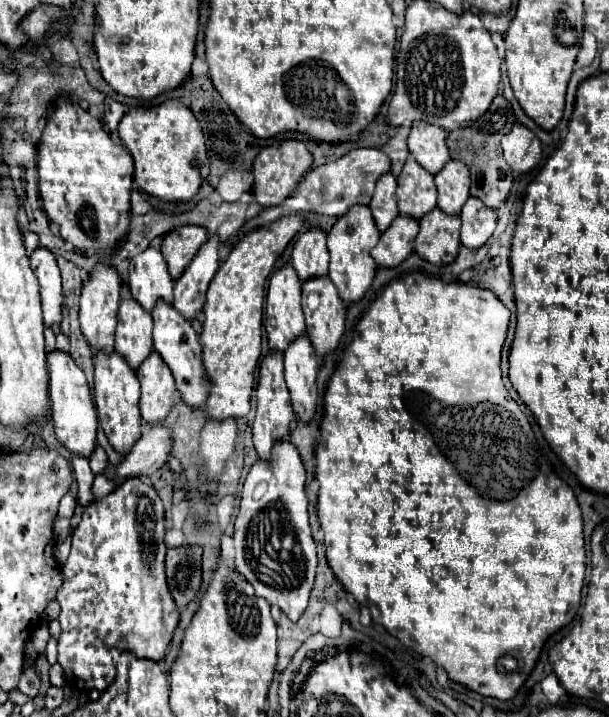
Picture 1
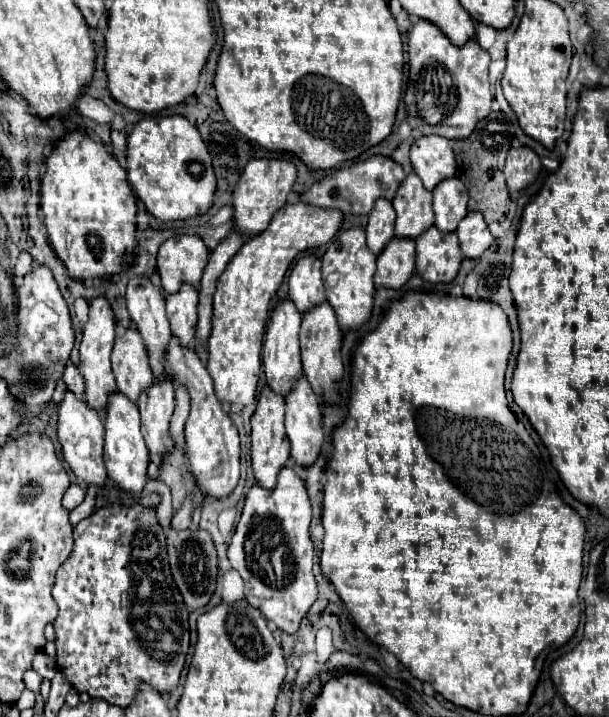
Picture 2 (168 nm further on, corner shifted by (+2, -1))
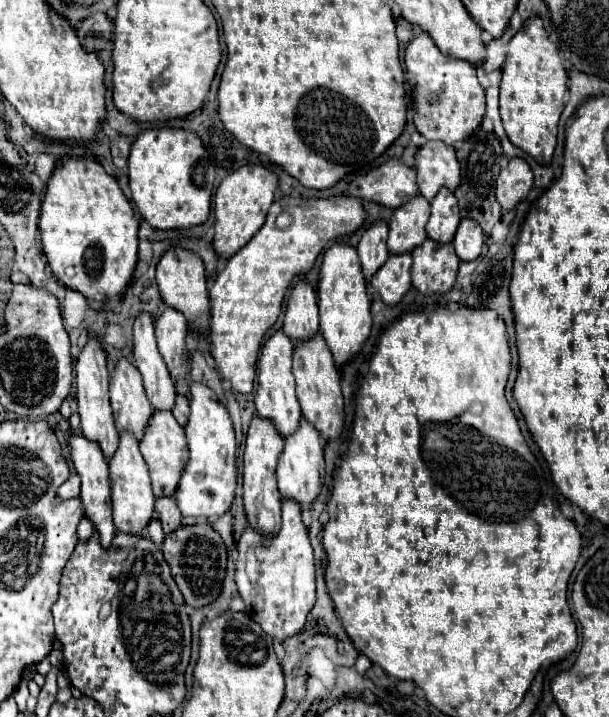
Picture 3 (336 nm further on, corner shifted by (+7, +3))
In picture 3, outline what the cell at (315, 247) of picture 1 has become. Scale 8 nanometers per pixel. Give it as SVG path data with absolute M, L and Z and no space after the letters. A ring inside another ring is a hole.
M297 281L291 289L283 331L291 337L293 343L299 339L311 337L319 329L319 307L317 293L309 281Z

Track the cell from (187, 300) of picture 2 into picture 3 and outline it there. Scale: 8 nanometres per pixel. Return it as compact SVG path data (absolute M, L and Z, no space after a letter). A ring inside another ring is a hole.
M165 307L159 319L155 321L155 337L159 351L171 371L171 377L177 385L177 391L185 397L189 397L189 361L185 359L185 331L187 331L187 319L183 313L179 313L173 307Z

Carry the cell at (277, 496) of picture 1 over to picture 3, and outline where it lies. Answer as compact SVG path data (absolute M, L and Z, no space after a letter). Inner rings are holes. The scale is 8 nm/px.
M281 499L281 511L283 523L275 535L261 535L253 527L245 527L235 547L235 583L245 601L245 613L249 613L267 635L283 641L303 629L307 613L315 605L315 565L299 503Z

